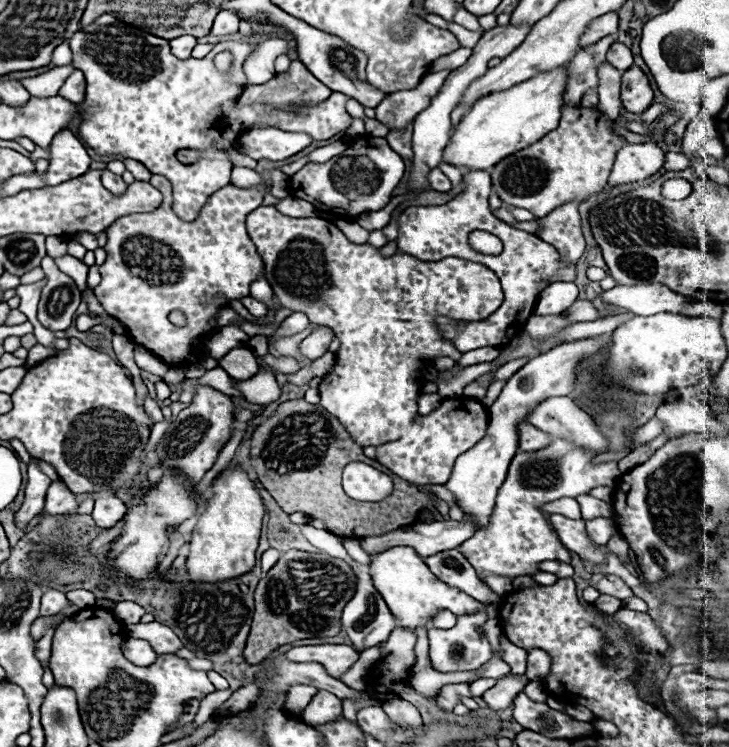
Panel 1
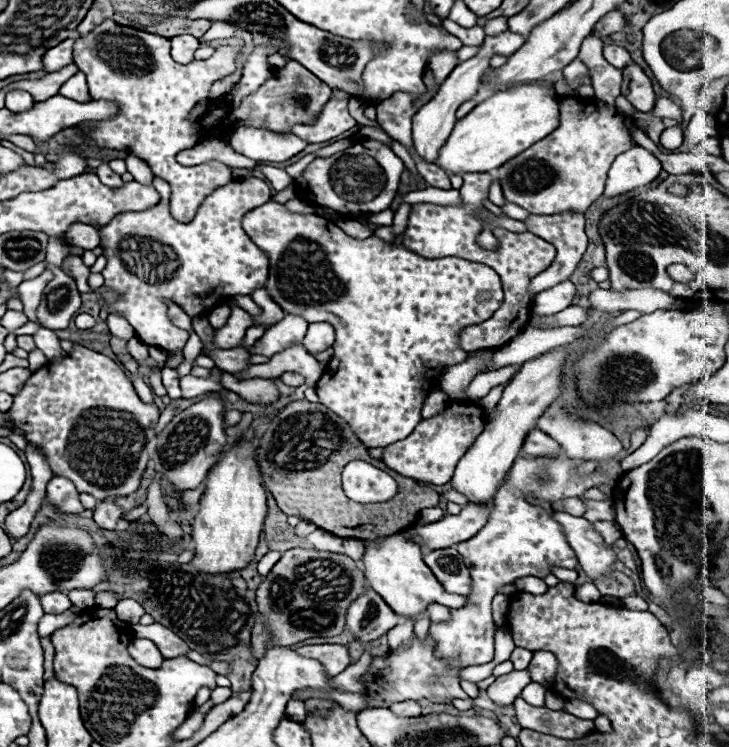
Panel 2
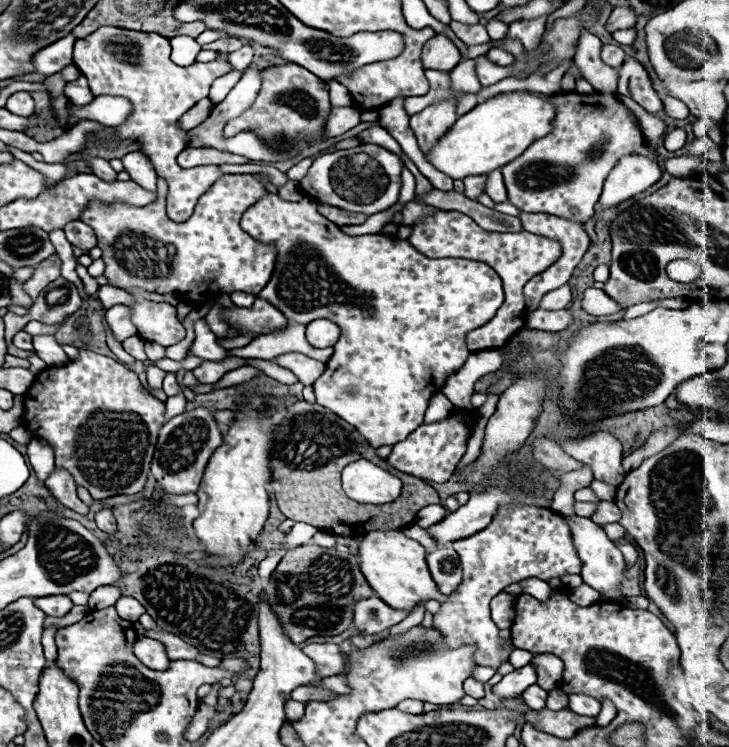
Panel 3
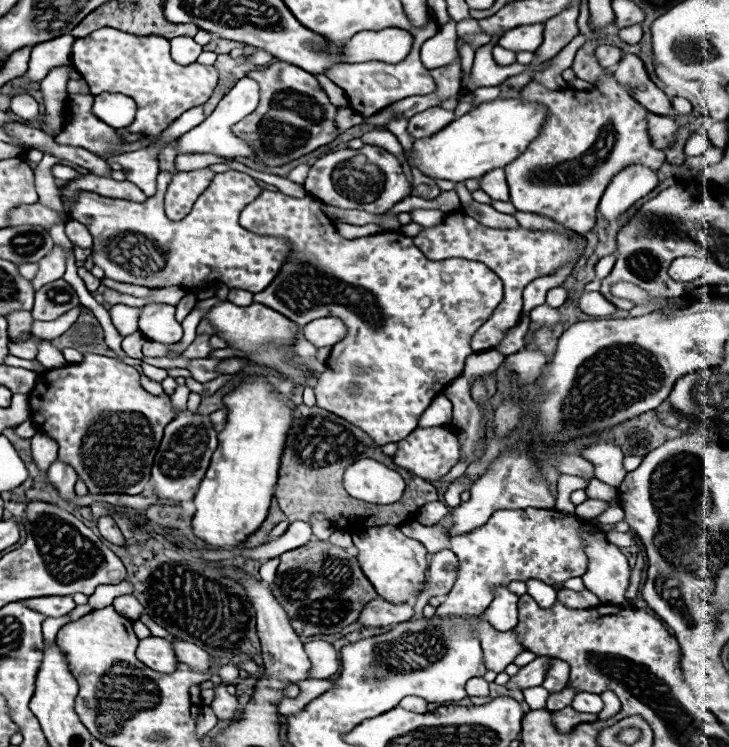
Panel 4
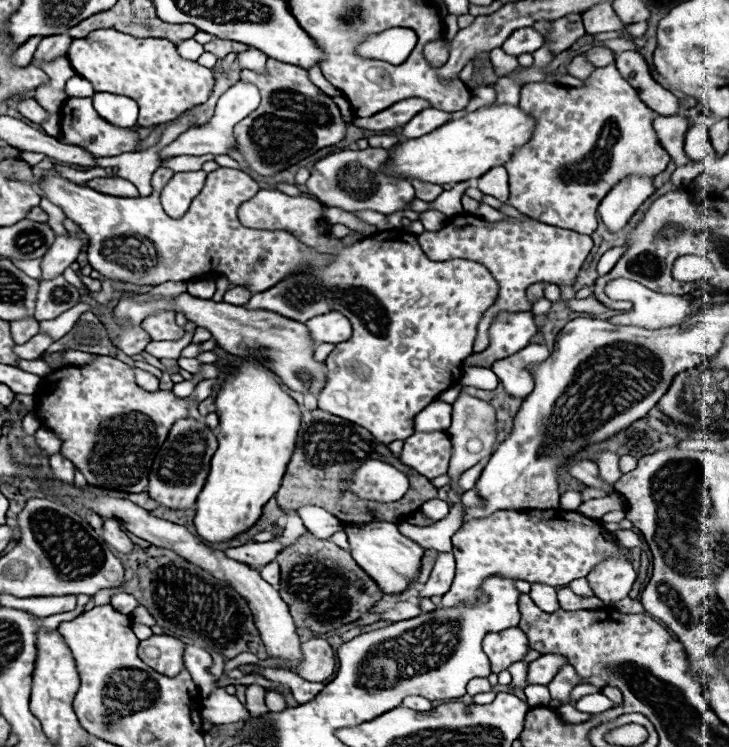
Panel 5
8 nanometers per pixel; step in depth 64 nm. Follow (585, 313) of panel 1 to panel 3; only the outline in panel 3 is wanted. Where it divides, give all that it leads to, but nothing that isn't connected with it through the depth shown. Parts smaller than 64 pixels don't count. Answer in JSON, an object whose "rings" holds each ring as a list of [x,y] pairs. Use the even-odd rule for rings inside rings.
{"rings":[[[568,308],[560,310],[560,312],[548,312],[548,310],[534,310],[528,314],[526,318],[526,326],[528,328],[538,328],[538,330],[564,330],[566,326],[570,326],[574,322],[574,316]]]}

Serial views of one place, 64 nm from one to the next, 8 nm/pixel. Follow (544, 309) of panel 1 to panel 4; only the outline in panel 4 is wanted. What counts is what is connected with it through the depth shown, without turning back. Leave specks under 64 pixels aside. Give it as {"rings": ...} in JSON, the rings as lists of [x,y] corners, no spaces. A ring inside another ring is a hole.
{"rings":[[[558,286],[556,290],[548,290],[548,294],[546,294],[546,304],[548,304],[550,308],[560,308],[560,306],[566,302],[566,298],[568,298],[566,288]]]}

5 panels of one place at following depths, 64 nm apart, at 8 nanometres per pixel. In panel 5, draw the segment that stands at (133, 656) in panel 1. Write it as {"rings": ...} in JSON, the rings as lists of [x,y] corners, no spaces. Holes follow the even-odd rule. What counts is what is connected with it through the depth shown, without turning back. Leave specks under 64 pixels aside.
{"rings":[[[154,634],[148,640],[140,642],[138,656],[152,670],[164,676],[176,676],[184,668],[182,650],[184,650],[184,644],[178,638],[172,638],[166,634],[160,634],[160,636]]]}

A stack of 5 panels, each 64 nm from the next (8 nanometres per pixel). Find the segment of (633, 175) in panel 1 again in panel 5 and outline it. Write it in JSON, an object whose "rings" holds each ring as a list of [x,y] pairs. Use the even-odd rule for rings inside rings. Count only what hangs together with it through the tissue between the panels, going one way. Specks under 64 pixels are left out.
{"rings":[[[626,176],[600,202],[598,212],[610,232],[622,230],[638,206],[654,192],[654,178]]]}

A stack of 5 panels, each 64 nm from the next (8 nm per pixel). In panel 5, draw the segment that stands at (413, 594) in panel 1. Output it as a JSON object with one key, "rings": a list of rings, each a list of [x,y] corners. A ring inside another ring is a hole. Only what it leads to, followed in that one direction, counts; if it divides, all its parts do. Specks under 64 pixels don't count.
{"rings":[[[392,522],[350,524],[344,530],[346,530],[348,542],[352,546],[352,558],[380,586],[380,590],[384,594],[402,594],[416,582],[416,578],[420,574],[424,548],[418,546],[414,540],[406,538],[404,534],[400,534],[396,524],[392,524]]]}

